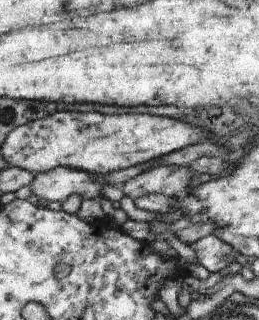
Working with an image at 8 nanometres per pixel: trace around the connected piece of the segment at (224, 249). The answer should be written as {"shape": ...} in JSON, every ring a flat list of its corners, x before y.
{"shape":[[206,235,190,245,195,251,198,261,210,273,217,273,236,260,242,260,242,256,238,255,229,243,215,237,215,235]]}

